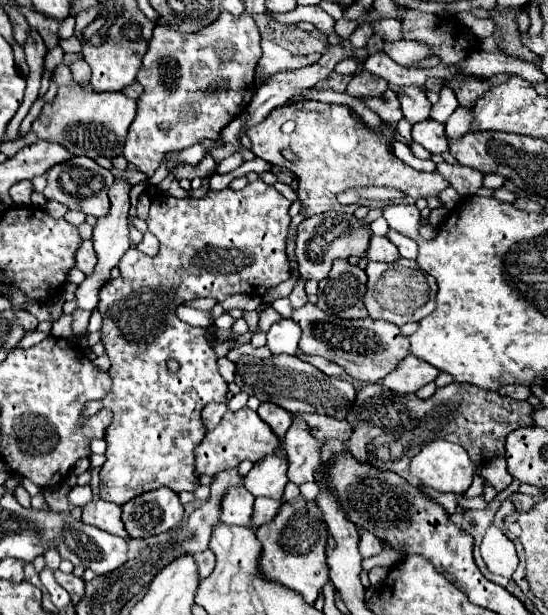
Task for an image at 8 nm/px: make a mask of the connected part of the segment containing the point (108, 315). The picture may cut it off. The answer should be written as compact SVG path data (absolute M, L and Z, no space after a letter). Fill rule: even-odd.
M255 180L249 182L243 190L209 190L205 198L173 198L173 196L160 195L151 202L151 210L149 210L149 218L147 218L147 226L149 232L153 236L157 236L159 240L159 254L157 256L145 256L143 252L139 252L135 246L131 246L123 258L121 258L121 276L117 280L109 280L101 292L99 292L99 306L97 310L103 314L103 328L101 328L101 342L105 344L105 352L111 358L111 368L109 374L113 378L113 386L111 392L101 400L103 406L113 410L113 422L107 428L107 462L101 466L101 484L99 484L99 498L113 502L117 506L129 502L131 498L145 494L149 490L167 486L173 492L183 492L183 490L195 490L199 486L197 478L195 478L195 446L203 440L205 436L205 426L201 420L201 410L205 408L205 404L209 402L227 402L225 394L227 394L227 382L219 376L217 372L217 354L213 352L211 344L205 338L205 330L203 328L193 328L185 322L181 322L175 316L175 308L181 306L185 300L193 300L193 298L215 298L217 302L223 302L225 298L233 296L233 294L251 294L251 296L263 296L269 288L275 288L277 284L285 282L289 278L289 266L287 266L287 258L285 258L285 238L287 238L287 230L289 230L289 206L291 202L287 198L283 198L273 186ZM167 358L175 358L181 366L177 372L169 372L167 370Z

